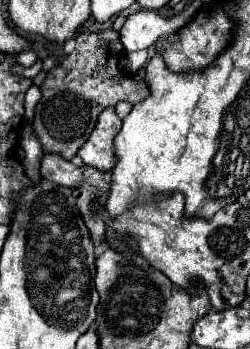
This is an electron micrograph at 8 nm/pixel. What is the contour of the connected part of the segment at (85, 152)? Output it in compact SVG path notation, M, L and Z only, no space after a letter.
M103 110L97 126L93 128L87 142L79 148L79 158L85 166L91 166L99 172L109 172L113 168L113 138L121 130L121 120L115 110Z

